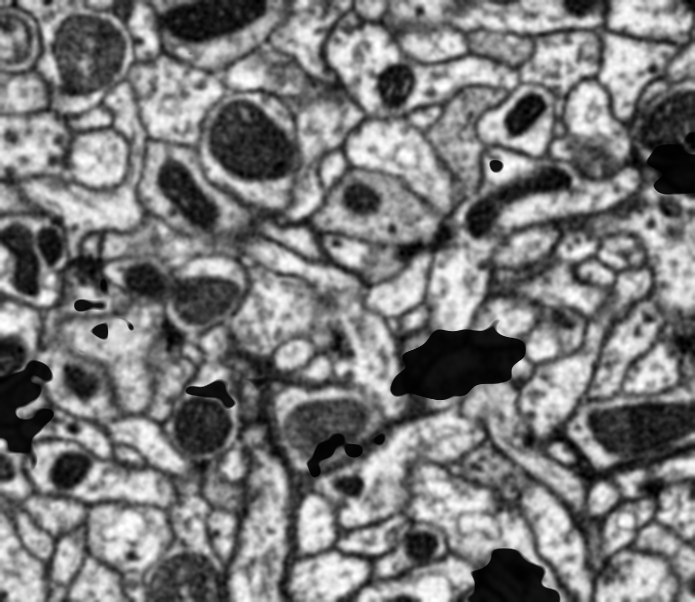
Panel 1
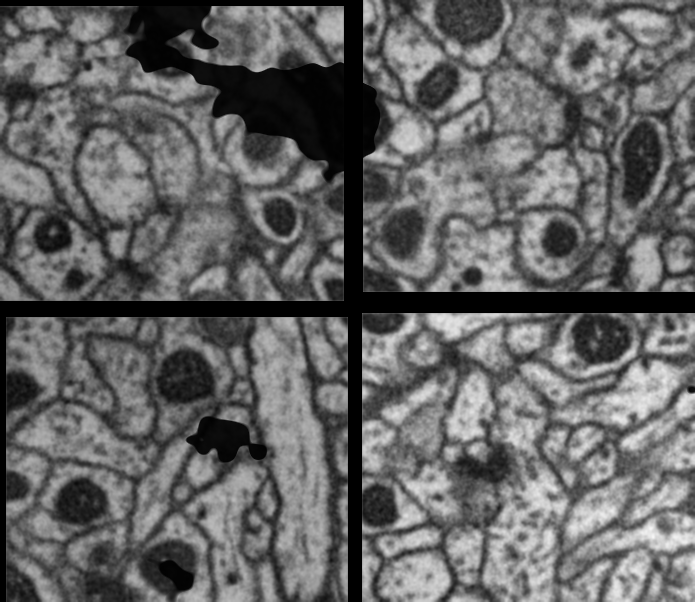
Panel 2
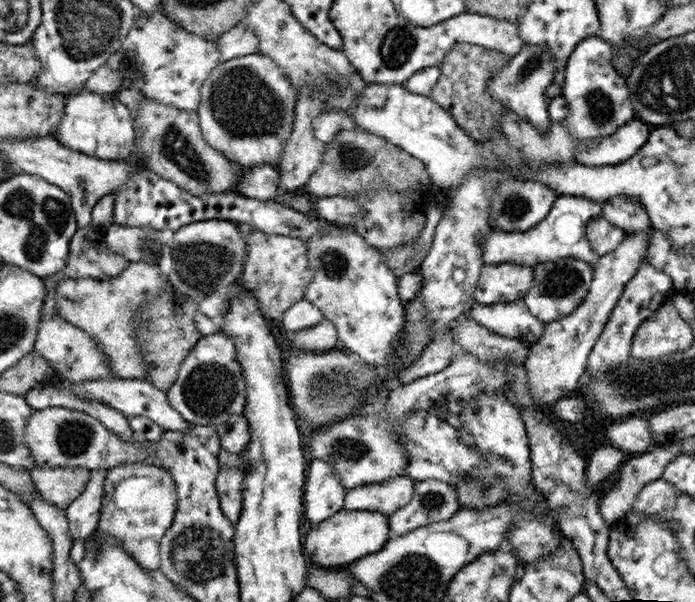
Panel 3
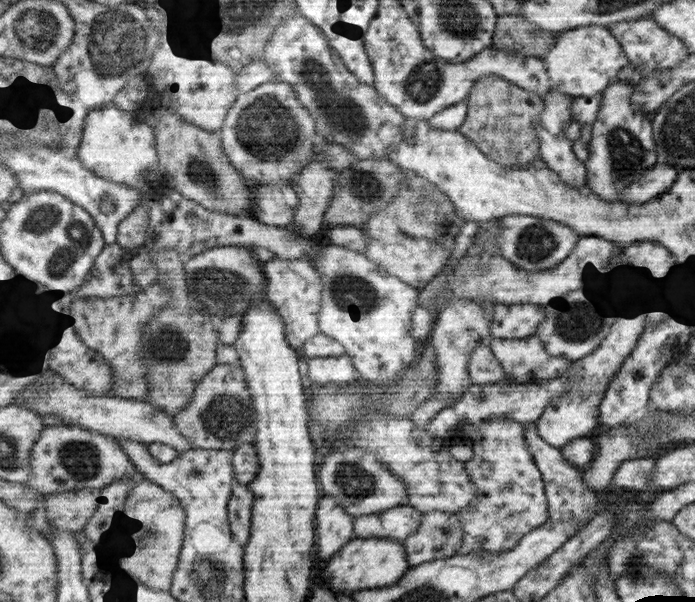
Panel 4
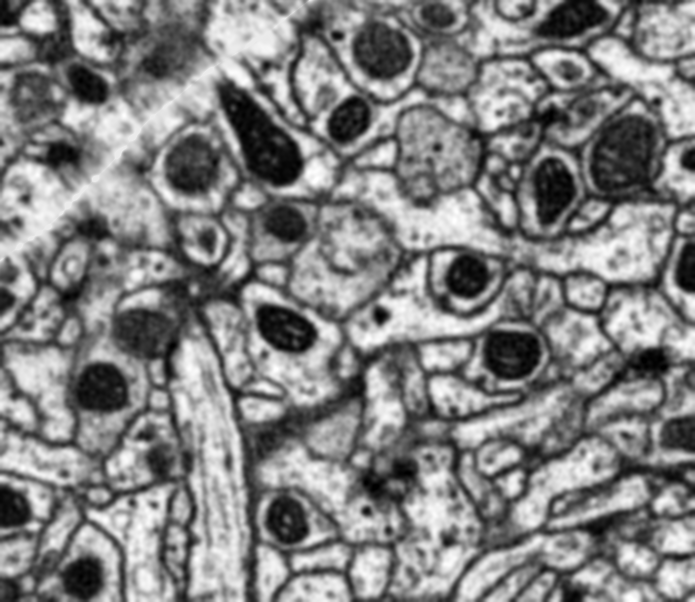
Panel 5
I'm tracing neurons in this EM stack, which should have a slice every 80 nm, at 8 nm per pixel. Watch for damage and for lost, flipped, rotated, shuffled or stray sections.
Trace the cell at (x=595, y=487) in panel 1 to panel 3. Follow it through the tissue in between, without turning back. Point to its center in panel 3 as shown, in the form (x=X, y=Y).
(x=608, y=459)

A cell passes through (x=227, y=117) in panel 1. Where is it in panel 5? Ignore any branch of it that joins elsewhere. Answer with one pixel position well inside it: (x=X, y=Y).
(x=195, y=174)

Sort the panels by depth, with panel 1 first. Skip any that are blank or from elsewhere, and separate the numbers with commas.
1, 3, 4, 5, 2

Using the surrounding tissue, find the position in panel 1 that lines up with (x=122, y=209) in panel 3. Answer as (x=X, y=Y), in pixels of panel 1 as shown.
(x=120, y=242)

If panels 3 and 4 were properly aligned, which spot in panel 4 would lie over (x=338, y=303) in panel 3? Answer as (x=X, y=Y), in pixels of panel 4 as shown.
(x=355, y=334)

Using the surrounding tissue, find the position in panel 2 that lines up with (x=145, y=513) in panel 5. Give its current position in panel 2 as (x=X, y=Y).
(x=228, y=504)

